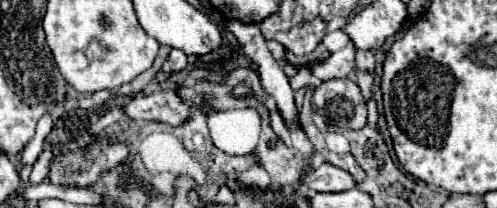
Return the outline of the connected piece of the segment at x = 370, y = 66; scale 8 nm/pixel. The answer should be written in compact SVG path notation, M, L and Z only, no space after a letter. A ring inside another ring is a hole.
M357 51L357 69L361 71L367 71L367 73L373 73L375 71L375 55L371 51Z

